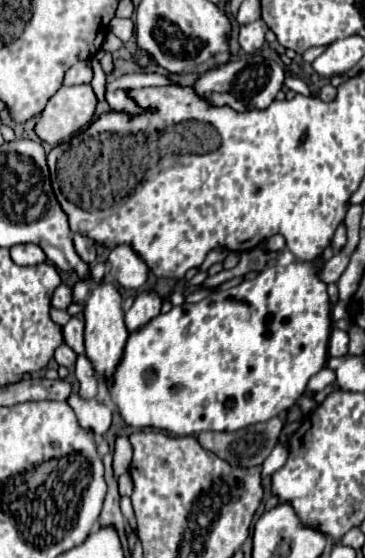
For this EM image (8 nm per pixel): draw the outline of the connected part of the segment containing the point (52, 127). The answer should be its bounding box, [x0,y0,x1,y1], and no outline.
[35,85,95,145]

